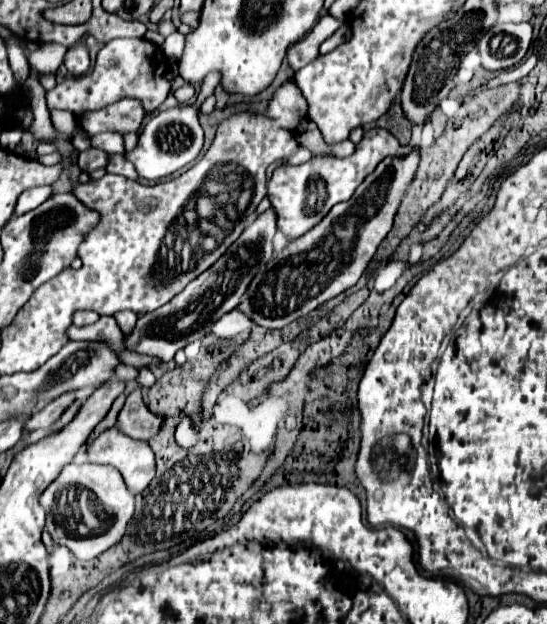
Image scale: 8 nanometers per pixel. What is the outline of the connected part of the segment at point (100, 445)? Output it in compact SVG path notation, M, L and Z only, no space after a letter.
M117 426L105 430L89 446L89 460L115 466L133 494L141 494L155 478L155 456L149 444L129 438Z

